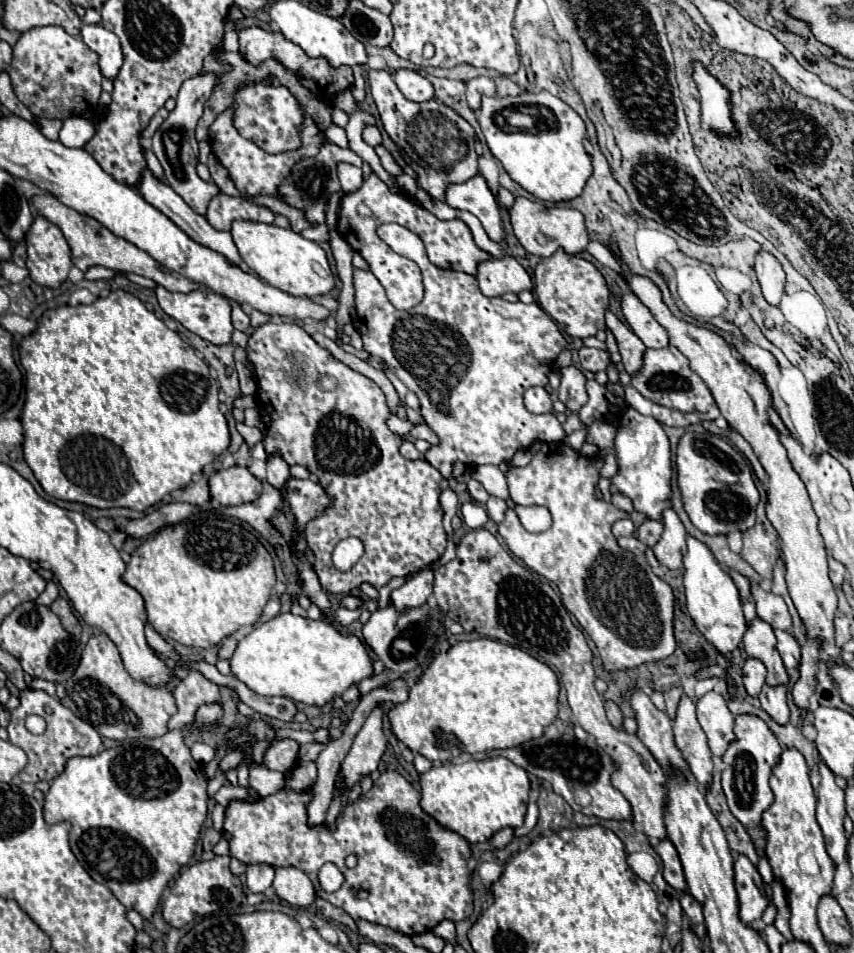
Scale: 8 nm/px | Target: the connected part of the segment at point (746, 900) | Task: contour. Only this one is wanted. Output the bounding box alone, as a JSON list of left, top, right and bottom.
[735,856,769,924]

